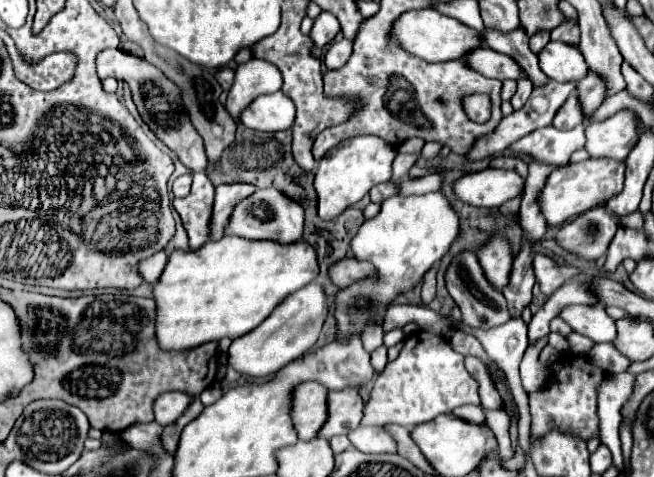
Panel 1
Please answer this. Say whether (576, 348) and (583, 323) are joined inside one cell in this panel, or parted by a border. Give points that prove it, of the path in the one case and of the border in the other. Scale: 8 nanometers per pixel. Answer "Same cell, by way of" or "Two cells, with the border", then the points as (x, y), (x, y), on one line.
Two cells, with the border (571, 330), (577, 331), (578, 333), (581, 333), (582, 335), (589, 337), (590, 339), (592, 339), (592, 341), (595, 341), (595, 343)

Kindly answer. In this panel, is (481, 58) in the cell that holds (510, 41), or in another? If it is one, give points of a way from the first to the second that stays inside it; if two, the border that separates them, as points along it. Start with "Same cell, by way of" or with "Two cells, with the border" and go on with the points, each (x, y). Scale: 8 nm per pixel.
Two cells, with the border (485, 45), (491, 50), (513, 57), (516, 63), (529, 75), (529, 78)

